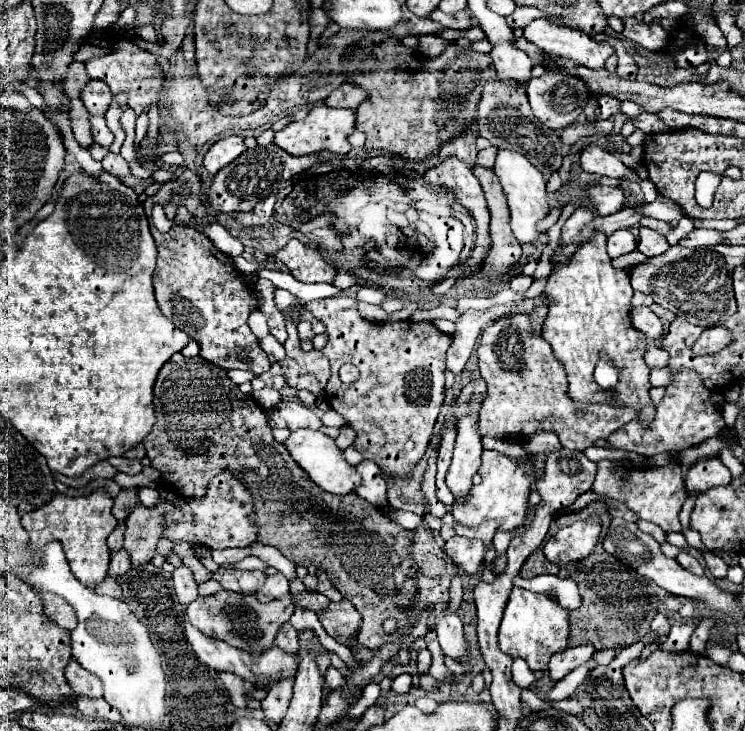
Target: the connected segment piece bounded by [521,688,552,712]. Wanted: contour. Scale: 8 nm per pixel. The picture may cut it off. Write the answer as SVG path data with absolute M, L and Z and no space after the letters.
M521 688L521 700L527 703L532 711L539 712L548 710L552 707L550 702L541 700L532 690L529 688Z

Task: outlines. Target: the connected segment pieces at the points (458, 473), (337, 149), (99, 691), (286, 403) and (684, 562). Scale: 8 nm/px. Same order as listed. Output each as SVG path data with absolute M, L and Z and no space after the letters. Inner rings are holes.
M467 413L459 419L457 425L457 439L453 447L453 459L447 473L447 487L451 493L461 499L471 489L471 477L477 473L481 463L481 435L479 435L479 415Z
M317 105L309 111L309 115L303 121L289 123L281 131L275 133L275 145L279 145L283 151L291 155L309 155L315 151L333 151L333 153L349 153L351 145L347 141L347 135L353 131L355 113L351 109L329 109L325 105Z
M71 659L69 665L65 667L65 677L77 695L85 695L85 697L103 695L103 683L99 683L99 677L91 675L91 671L79 667L79 663L75 659Z
M283 399L279 405L273 407L277 411L277 415L281 419L285 419L287 423L287 429L295 431L295 429L301 429L301 427L307 427L307 429L321 429L321 419L319 415L305 407L301 401L295 401L295 399Z
M681 551L681 553L677 555L677 563L679 563L683 569L691 571L693 575L705 575L705 569L701 567L701 563L699 563L693 555L689 555L687 551Z

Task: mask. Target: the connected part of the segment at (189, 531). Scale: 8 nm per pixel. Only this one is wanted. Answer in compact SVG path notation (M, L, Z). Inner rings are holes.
M219 473L211 479L207 495L201 499L179 499L177 509L167 517L167 531L163 533L171 541L201 543L211 549L249 547L257 541L257 529L251 523L253 497L231 473Z

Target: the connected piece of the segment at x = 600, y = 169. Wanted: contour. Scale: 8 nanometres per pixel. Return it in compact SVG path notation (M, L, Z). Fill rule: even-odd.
M589 145L583 153L581 153L581 167L587 173L597 173L597 175L605 175L611 179L623 179L623 177L631 177L631 169L627 169L617 157L613 157L607 149L601 149L597 145Z

